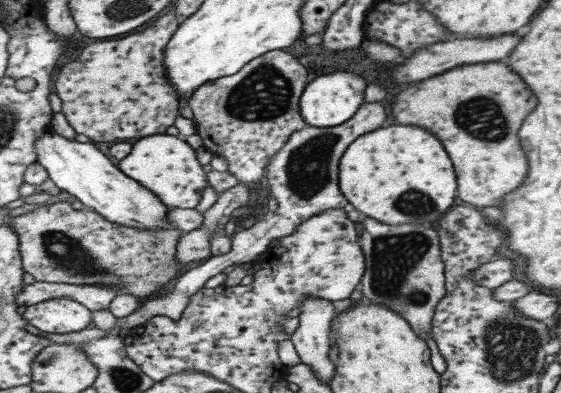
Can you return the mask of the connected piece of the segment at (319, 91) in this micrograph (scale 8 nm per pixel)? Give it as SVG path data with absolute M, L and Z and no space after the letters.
M333 71L319 79L311 80L301 98L301 113L313 127L337 127L349 121L365 103L367 83L353 71Z

